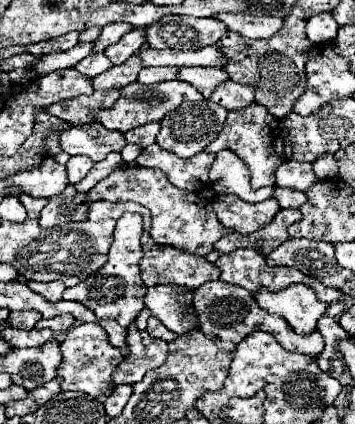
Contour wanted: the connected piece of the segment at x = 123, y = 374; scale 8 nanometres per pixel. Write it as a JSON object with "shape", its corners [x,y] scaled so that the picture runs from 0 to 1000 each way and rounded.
{"shape":[[[369,762],[369,771],[358,776],[358,800],[369,837],[330,861],[330,875],[318,875],[324,908],[380,908],[414,875],[454,866],[470,847],[470,809],[454,800],[431,800],[414,781],[392,781],[380,762]]]}

